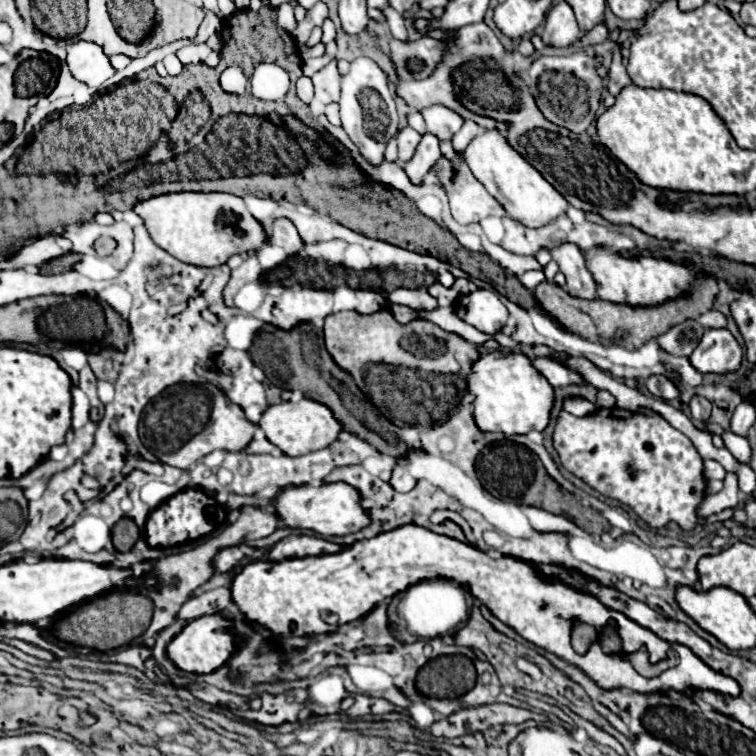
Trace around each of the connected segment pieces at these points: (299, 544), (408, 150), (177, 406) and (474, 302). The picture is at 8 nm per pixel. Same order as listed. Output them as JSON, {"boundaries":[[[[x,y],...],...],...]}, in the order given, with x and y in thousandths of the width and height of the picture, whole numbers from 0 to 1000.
{"boundaries":[[[[393,708],[393,710],[374,713],[364,724],[358,724],[353,739],[390,739],[390,737],[403,737],[403,734],[446,731],[451,726],[454,726],[451,721],[417,710],[417,708]]],[[[533,168],[528,176],[525,176],[525,189],[528,189],[528,210],[530,213],[541,213],[549,202],[549,194],[552,189],[557,187],[557,179],[544,171],[544,168]]],[[[279,507],[229,509],[221,512],[189,544],[192,591],[205,599],[213,612],[247,620],[279,597],[321,597],[335,581],[337,562],[321,549],[321,541],[306,533],[298,520]]],[[[631,382],[623,390],[610,393],[602,403],[602,414],[618,430],[644,443],[660,440],[673,419],[671,406],[660,398],[655,388],[644,382]]]]}

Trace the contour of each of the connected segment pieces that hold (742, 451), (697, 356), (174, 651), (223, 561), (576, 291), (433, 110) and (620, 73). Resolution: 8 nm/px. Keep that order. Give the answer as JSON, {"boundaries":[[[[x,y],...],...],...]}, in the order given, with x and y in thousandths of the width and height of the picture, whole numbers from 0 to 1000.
{"boundaries":[[[[935,560],[930,565],[930,570],[938,570],[943,575],[951,575],[956,581],[959,594],[964,594],[964,599],[972,604],[972,610],[975,612],[983,612],[983,615],[991,615],[991,610],[993,610],[993,589],[991,589],[991,583],[985,578],[970,575],[967,570],[959,570],[948,560]]],[[[935,435],[911,478],[925,493],[962,496],[978,491],[983,462],[962,435]]],[[[287,811],[250,821],[239,832],[239,837],[234,837],[224,848],[224,853],[218,858],[221,872],[231,882],[237,882],[239,888],[247,888],[247,890],[279,890],[279,888],[290,885],[292,880],[300,877],[300,872],[311,861],[311,843],[306,837],[298,837],[300,829],[303,829],[303,824]]],[[[313,721],[313,724],[300,724],[300,726],[295,726],[295,729],[287,734],[284,750],[287,750],[290,758],[292,758],[292,755],[303,755],[303,753],[313,750],[324,737],[327,737],[327,731],[324,731],[321,724],[316,724],[316,721]]],[[[753,321],[737,324],[734,329],[729,329],[729,337],[737,345],[739,358],[750,369],[747,382],[753,390],[766,396],[790,396],[787,369],[774,351],[771,335],[761,324],[753,324]]],[[[573,139],[567,144],[560,147],[560,157],[565,163],[565,173],[570,179],[575,179],[581,187],[594,187],[612,165],[612,157],[594,147],[591,142],[583,139]]],[[[811,71],[811,86],[808,86],[806,102],[803,102],[803,118],[806,118],[808,126],[816,126],[824,115],[835,112],[835,104],[832,104],[832,99],[829,99],[829,94],[827,94],[821,78],[821,71]]]]}

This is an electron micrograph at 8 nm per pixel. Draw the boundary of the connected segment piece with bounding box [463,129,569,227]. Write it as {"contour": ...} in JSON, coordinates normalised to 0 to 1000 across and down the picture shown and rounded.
{"contour":[[[657,171],[642,173],[634,181],[628,181],[612,200],[612,210],[620,218],[623,229],[663,269],[671,284],[692,295],[694,300],[718,300],[739,284],[745,284],[753,274],[745,258],[734,253],[731,245],[721,239],[718,231],[708,221],[702,221],[681,197],[676,197],[671,184]]]}

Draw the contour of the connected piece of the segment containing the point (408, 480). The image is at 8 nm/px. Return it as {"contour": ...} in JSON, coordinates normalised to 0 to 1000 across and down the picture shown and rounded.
{"contour":[[[522,615],[517,620],[517,634],[515,634],[515,642],[522,647],[522,649],[544,649],[549,644],[549,634],[538,626],[536,618],[530,615]]]}

